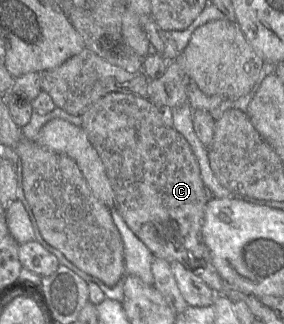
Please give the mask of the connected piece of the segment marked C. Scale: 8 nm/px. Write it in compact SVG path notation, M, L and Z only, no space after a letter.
M112 92L82 115L81 128L99 155L115 195L115 208L134 235L156 258L179 262L223 293L223 280L213 266L202 239L202 226L210 191L205 186L198 161L184 136L166 126L160 109L149 98Z

